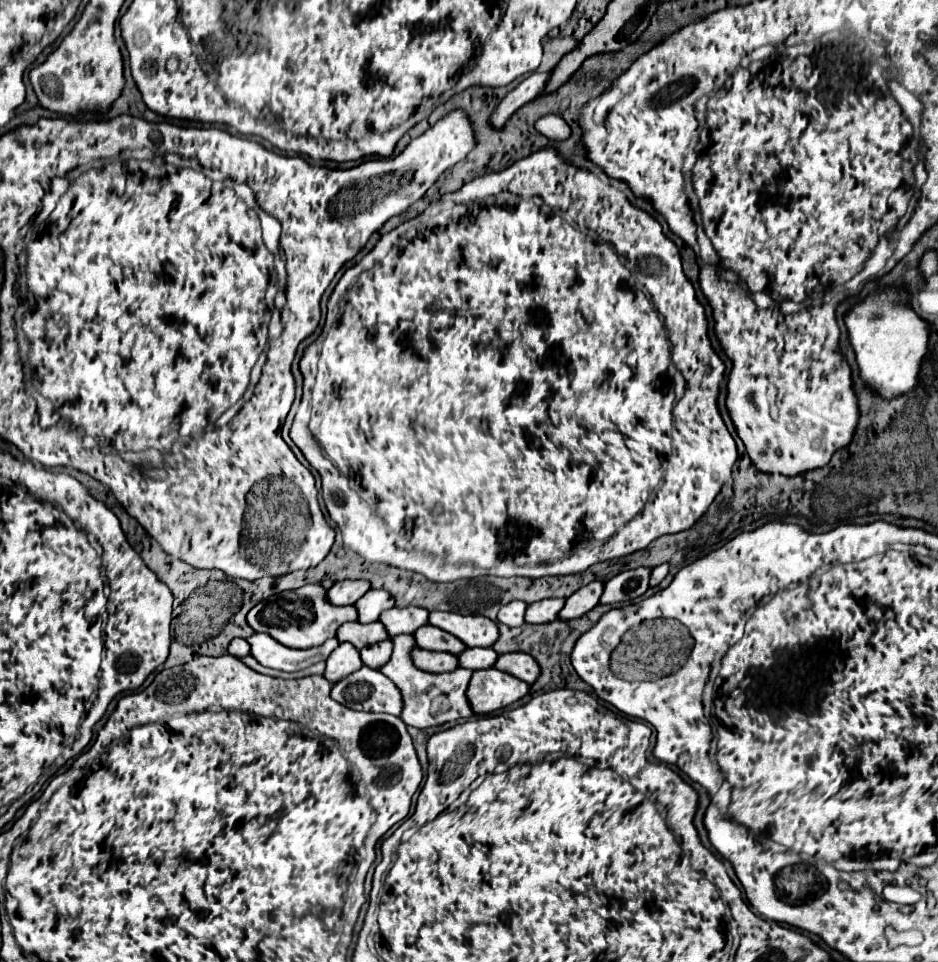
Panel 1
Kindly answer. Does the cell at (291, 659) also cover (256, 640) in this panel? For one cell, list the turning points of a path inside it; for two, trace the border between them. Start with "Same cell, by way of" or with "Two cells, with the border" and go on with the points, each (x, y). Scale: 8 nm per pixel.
Same cell, by way of (274, 648)

